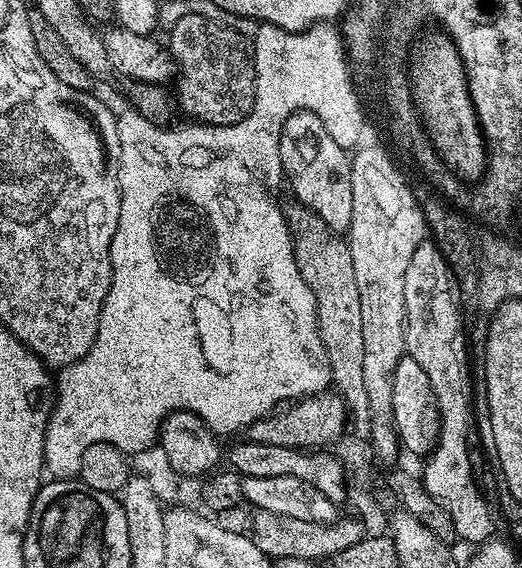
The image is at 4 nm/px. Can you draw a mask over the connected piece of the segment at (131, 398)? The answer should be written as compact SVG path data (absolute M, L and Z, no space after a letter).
M259 23L252 38L252 59L254 106L258 110L251 112L240 122L217 126L194 126L198 128L166 128L170 126L163 126L161 123L144 118L144 114L133 110L117 113L120 138L118 185L122 187L122 201L120 222L116 222L116 234L112 234L110 247L112 278L106 301L100 310L100 322L94 345L88 350L84 359L72 362L67 368L57 369L56 372L56 399L44 438L46 466L52 466L49 475L55 480L75 479L80 470L80 458L84 458L84 450L88 450L88 446L96 442L116 444L121 452L127 454L142 452L153 444L155 447L160 436L162 421L172 412L196 414L209 426L211 432L225 438L229 432L238 432L241 428L242 431L249 429L250 425L287 402L300 400L303 396L315 396L318 392L325 392L331 387L330 363L318 333L316 298L312 290L308 290L308 282L300 278L300 270L296 266L294 257L294 237L286 224L280 204L278 208L277 202L266 193L265 186L260 181L254 180L254 172L250 167L254 164L254 151L257 148L266 148L269 144L271 147L276 140L275 125L274 128L270 125L269 118L261 112L261 108L286 108L285 110L301 110L316 114L321 118L330 137L342 148L350 150L359 143L357 140L362 136L364 105L358 99L354 83L350 81L350 70L346 62L341 31L333 23L314 24L305 32L289 32L280 26Z

